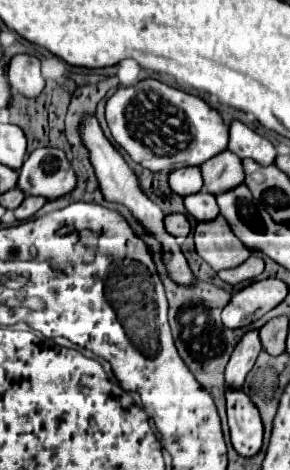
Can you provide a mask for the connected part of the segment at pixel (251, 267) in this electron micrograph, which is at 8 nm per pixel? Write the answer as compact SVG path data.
M250 255L242 265L234 267L234 269L226 269L226 271L220 271L218 277L230 285L236 285L240 281L246 281L246 279L256 279L260 277L264 271L264 259L260 255Z

